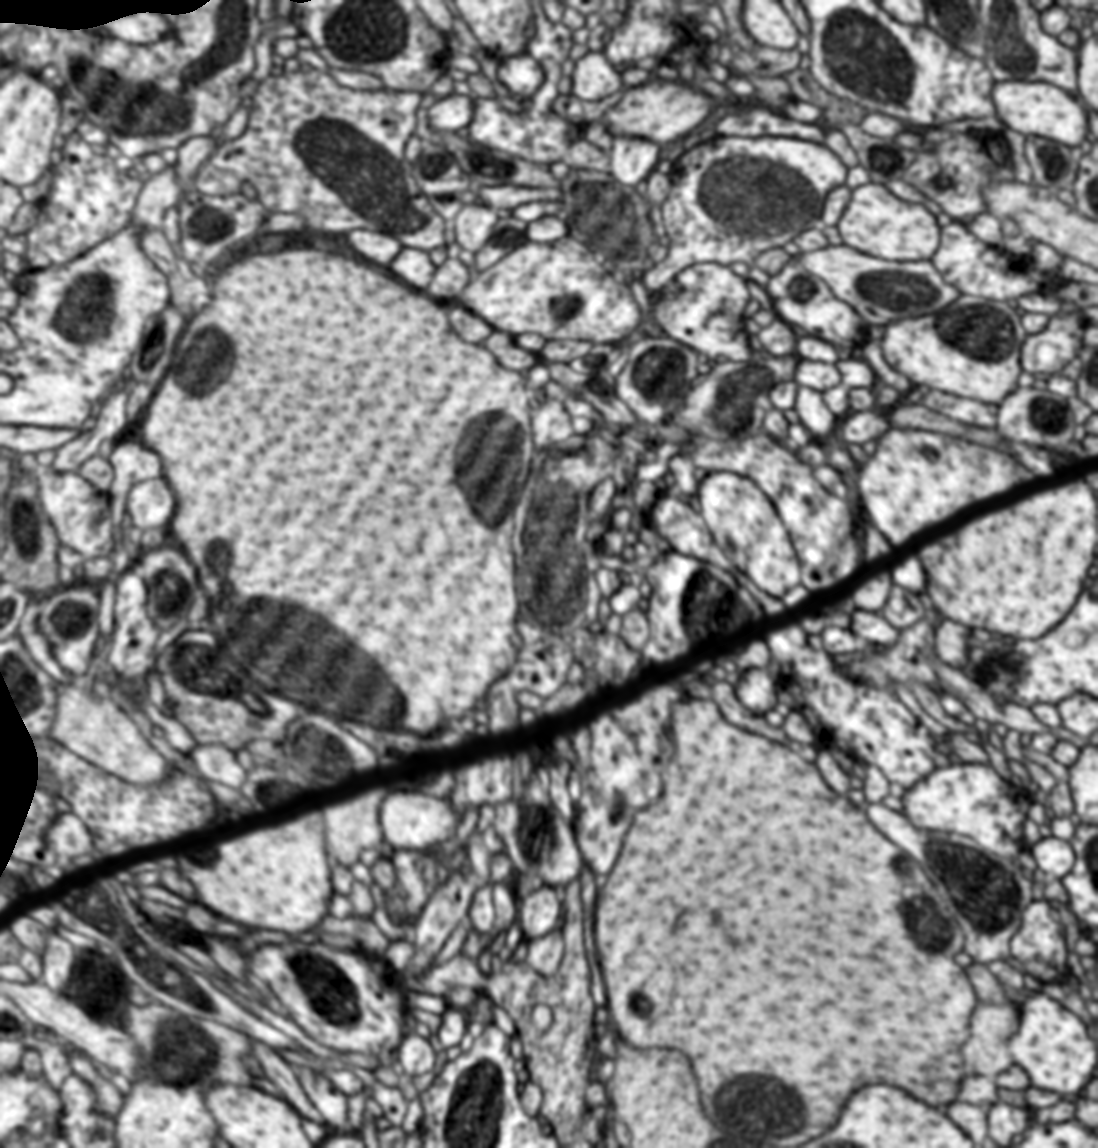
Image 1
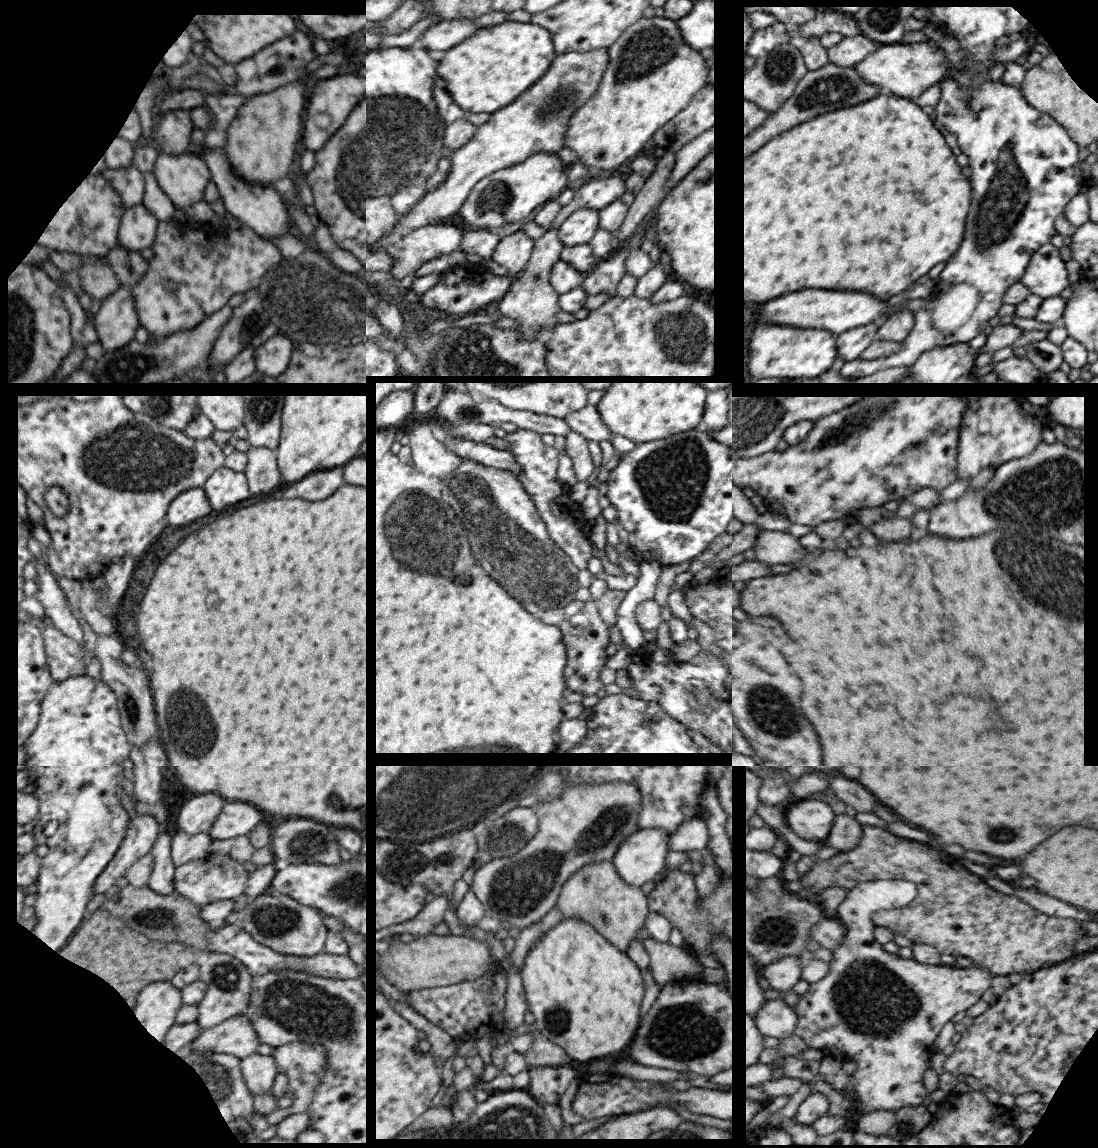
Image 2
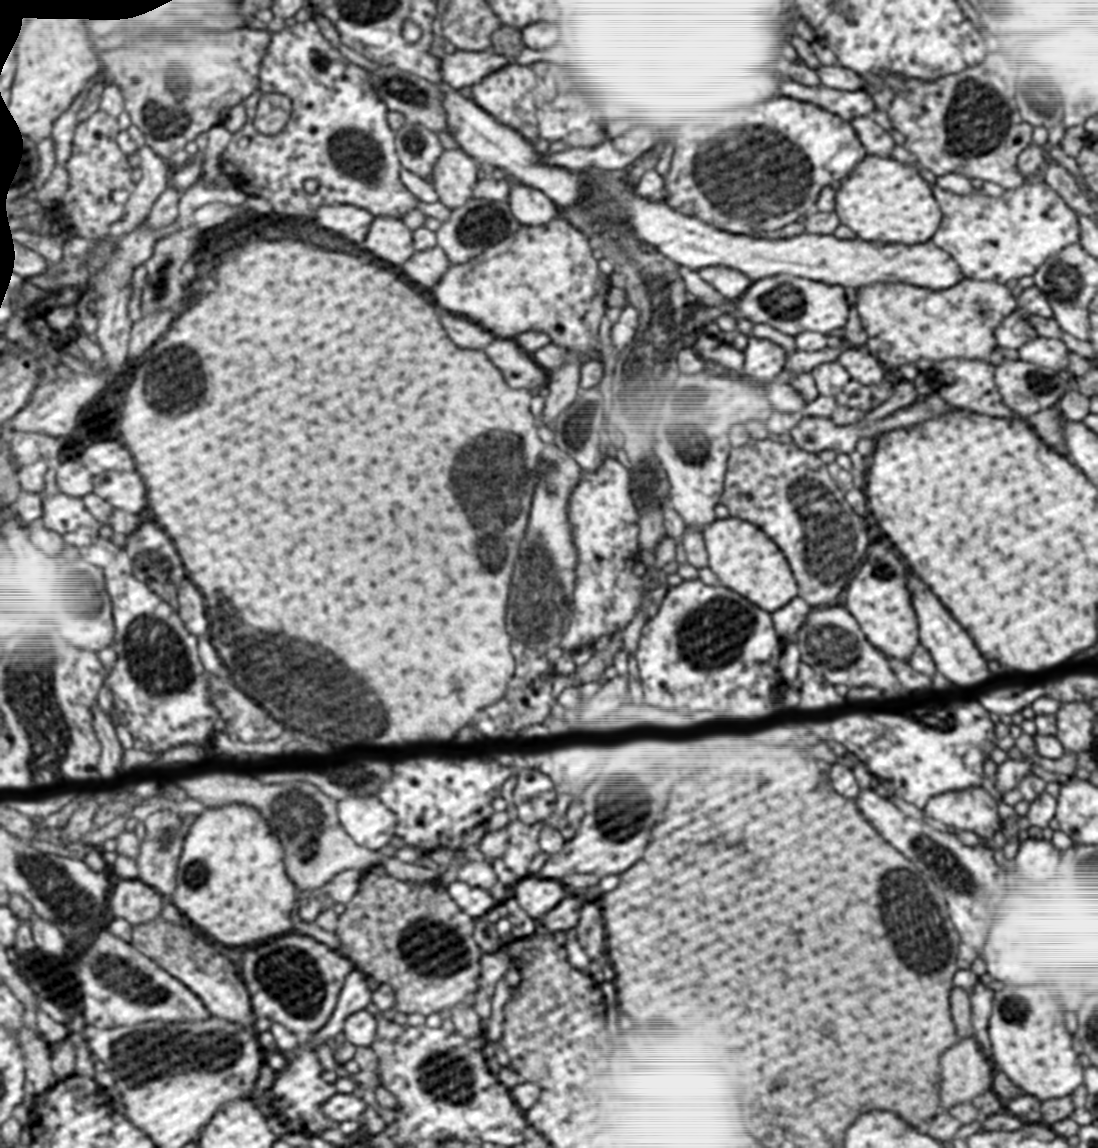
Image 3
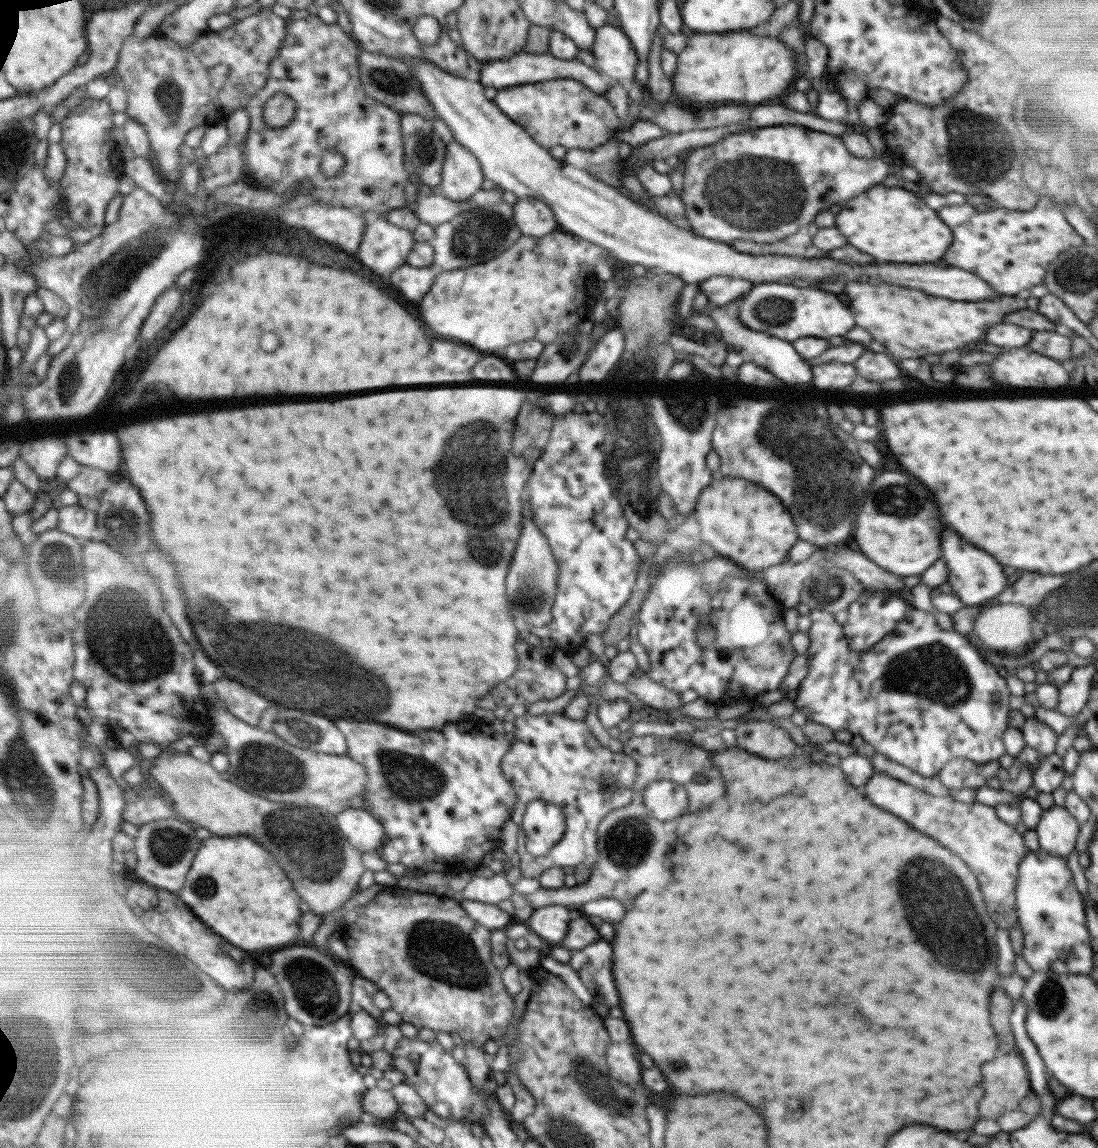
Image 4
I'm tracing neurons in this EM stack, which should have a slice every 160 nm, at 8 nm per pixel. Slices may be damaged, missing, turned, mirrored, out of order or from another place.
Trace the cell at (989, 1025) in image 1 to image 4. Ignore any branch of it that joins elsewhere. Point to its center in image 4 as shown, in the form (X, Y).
(1006, 1082)

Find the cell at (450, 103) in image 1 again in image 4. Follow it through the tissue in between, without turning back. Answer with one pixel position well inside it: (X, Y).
(528, 69)

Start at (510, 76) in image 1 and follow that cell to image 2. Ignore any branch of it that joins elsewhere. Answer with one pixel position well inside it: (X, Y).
(140, 226)

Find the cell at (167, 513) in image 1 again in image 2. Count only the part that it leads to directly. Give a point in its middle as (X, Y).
(235, 818)

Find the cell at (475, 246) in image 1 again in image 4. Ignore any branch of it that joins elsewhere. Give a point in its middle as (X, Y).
(463, 179)

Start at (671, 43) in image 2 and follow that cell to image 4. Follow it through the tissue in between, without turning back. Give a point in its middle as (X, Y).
(912, 324)

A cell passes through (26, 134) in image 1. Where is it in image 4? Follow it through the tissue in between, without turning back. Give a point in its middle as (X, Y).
(39, 29)

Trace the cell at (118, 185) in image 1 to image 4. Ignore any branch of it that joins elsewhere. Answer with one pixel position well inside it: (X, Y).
(95, 164)

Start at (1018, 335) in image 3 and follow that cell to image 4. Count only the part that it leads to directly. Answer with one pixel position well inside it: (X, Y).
(1005, 335)

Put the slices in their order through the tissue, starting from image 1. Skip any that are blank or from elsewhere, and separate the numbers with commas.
1, 2, 3, 4

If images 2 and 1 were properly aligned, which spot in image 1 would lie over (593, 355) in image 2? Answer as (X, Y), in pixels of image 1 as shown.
(754, 460)

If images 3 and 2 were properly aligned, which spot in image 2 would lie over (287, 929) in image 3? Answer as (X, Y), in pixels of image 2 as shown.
(652, 1003)

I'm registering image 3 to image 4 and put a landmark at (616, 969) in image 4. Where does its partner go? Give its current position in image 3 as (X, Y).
(611, 943)

